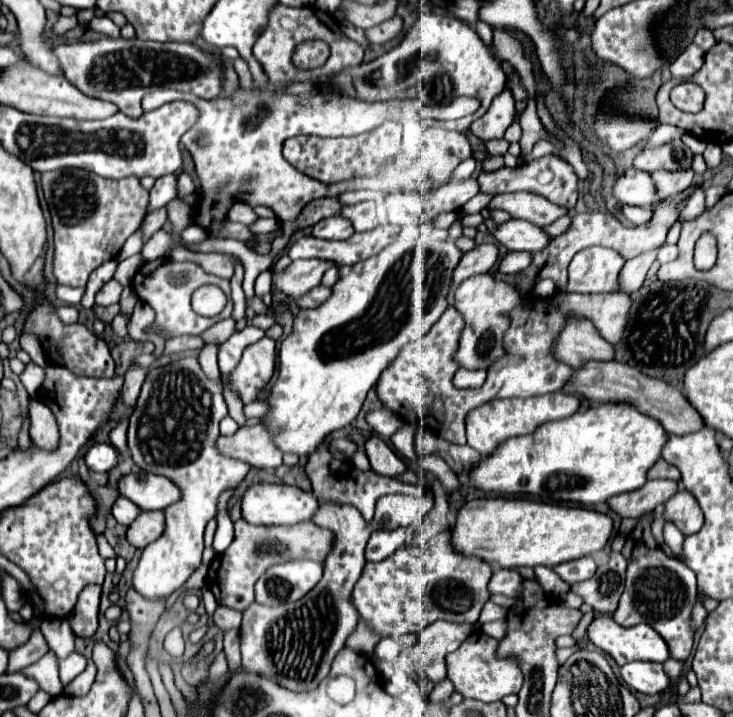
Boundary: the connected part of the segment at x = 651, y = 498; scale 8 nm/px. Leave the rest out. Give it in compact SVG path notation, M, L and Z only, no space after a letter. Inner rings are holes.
M655 479L647 481L641 489L611 497L609 507L621 517L643 517L645 513L655 511L657 505L665 503L675 493L677 493L677 481Z

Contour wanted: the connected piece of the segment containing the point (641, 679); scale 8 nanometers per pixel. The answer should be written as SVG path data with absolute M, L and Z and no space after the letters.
M633 661L621 667L623 681L645 695L663 693L669 687L669 677L663 671L663 665L659 663L647 663L647 661Z

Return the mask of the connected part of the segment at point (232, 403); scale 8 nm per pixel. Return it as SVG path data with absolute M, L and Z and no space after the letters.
M225 387L223 395L225 395L227 407L229 407L229 415L231 415L239 425L245 425L245 417L243 417L243 403L241 403L241 399L239 399L239 393L235 393L231 387Z

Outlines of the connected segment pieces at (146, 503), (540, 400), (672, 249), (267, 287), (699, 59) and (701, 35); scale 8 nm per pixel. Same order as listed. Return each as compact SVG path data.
M147 471L121 477L119 493L123 497L131 499L135 505L139 505L143 511L167 509L181 497L179 485L175 485L167 477L151 475Z
M555 391L539 397L529 397L529 399L501 399L501 401L491 401L487 405L481 405L473 409L467 417L467 445L473 447L475 451L481 453L481 457L491 455L503 441L517 437L517 435L531 435L539 425L555 419L565 419L571 417L579 409L579 399Z
M664 244L657 253L657 261L659 263L669 263L669 261L673 261L677 257L677 247L675 245Z
M269 271L261 273L255 281L255 295L259 299L263 299L263 295L267 295L267 293L271 293L271 273Z
M687 47L669 67L671 75L679 81L687 81L703 65L703 51L699 47Z
M699 29L697 35L693 37L693 43L699 45L703 51L709 51L717 41L715 41L715 37L713 37L713 33L709 29Z

